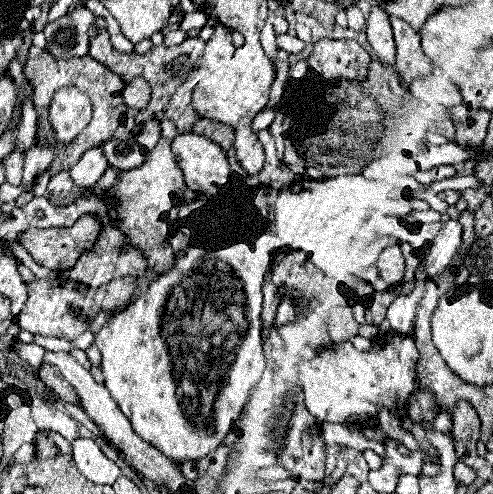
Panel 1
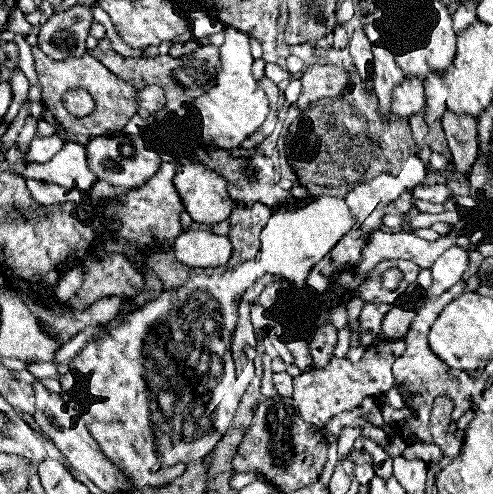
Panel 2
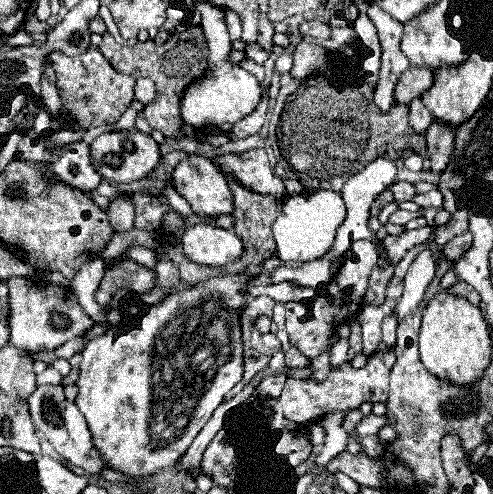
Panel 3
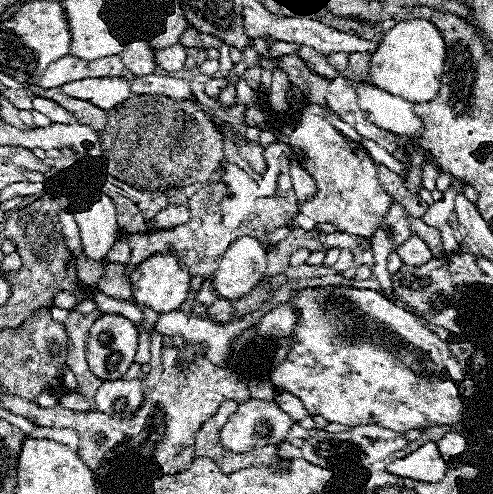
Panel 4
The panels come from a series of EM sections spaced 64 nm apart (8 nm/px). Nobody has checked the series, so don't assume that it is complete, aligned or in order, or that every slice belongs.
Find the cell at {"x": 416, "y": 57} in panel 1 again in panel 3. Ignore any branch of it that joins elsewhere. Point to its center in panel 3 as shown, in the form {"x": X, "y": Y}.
{"x": 393, "y": 63}

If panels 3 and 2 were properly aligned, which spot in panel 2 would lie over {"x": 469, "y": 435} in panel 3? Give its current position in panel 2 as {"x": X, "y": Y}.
{"x": 461, "y": 402}

